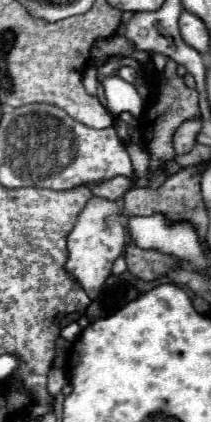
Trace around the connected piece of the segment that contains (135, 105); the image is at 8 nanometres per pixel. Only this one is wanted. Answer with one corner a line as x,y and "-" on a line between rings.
105,76
105,78
99,78
99,82
101,82
105,98
107,98
107,108
113,116
117,116
121,112
131,112
135,118
141,116
143,106
147,106
147,104
139,96
135,84
129,84
119,76

